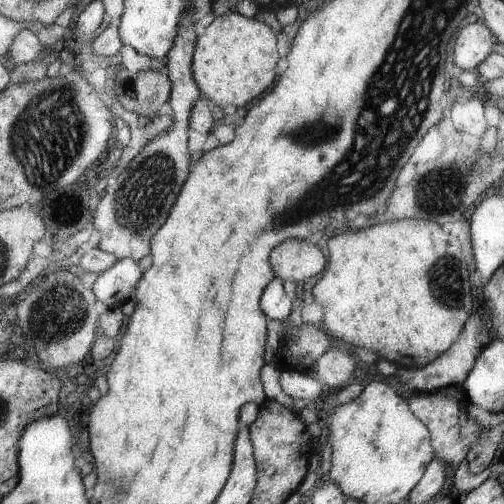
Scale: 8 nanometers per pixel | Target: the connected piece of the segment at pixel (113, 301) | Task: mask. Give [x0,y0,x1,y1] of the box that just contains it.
[92,259,141,308]

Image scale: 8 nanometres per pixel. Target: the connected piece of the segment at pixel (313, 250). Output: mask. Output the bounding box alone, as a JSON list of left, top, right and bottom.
[271,238,325,283]

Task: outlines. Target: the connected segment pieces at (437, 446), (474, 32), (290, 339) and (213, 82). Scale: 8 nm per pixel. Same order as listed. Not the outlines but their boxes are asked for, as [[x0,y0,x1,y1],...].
[[408,384,480,468],[453,22,498,71],[274,323,331,372],[192,11,279,108]]

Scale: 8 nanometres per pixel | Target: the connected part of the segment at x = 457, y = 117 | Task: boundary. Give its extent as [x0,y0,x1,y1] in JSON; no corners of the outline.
[450,96,485,137]

